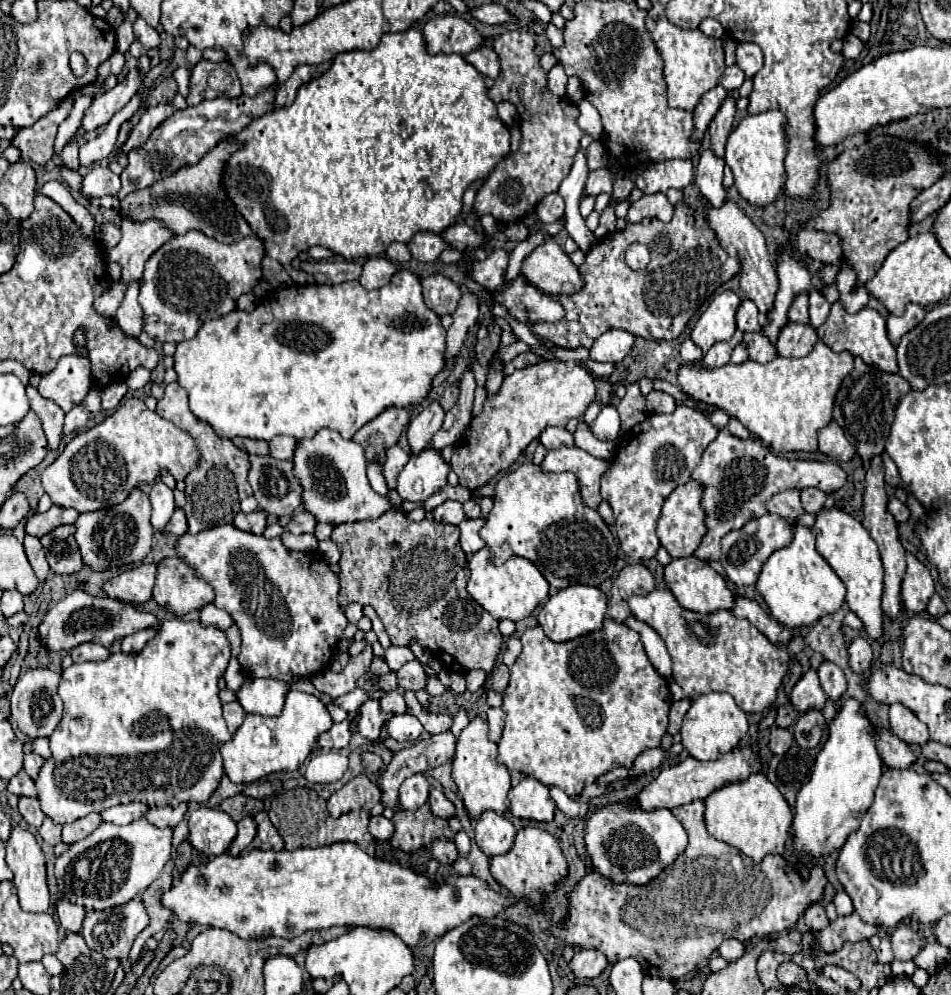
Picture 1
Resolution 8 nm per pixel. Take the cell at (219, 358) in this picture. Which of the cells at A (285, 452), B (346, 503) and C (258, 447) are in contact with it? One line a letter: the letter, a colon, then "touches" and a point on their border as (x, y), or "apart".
A: touches (285, 435)
B: touches (328, 428)
C: touches (250, 438)

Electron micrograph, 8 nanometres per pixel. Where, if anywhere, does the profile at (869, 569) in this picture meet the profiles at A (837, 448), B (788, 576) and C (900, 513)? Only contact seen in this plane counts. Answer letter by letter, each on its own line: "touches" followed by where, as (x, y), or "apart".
A: apart
B: touches (828, 563)
C: apart

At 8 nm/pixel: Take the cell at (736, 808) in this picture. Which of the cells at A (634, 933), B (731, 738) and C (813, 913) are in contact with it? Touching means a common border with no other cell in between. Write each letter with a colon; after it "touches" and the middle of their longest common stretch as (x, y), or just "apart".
A: touches (730, 844)
B: apart
C: apart

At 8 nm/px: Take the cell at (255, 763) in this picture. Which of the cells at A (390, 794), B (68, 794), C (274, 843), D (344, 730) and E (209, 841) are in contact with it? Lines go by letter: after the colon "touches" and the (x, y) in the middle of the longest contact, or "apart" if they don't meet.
A: apart
B: touches (222, 755)
C: apart
D: touches (325, 732)
E: apart

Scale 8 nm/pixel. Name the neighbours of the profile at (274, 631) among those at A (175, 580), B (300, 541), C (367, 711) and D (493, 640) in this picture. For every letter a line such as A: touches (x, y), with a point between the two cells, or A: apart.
A: touches (199, 576)
B: touches (294, 550)
C: apart
D: touches (338, 593)

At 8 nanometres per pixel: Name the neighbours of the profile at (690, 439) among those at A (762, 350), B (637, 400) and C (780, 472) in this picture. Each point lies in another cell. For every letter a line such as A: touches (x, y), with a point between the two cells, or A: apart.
A: apart
B: touches (637, 424)
C: touches (703, 452)

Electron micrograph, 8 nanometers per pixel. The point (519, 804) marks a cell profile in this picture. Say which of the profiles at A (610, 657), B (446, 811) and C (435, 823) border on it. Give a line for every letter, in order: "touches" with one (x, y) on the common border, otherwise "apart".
A: touches (537, 780)
B: apart
C: apart

